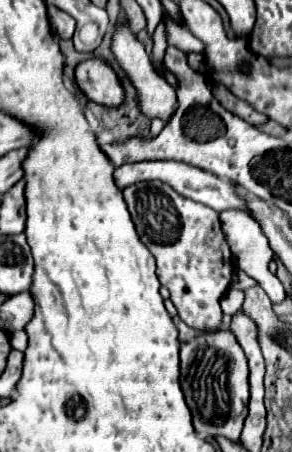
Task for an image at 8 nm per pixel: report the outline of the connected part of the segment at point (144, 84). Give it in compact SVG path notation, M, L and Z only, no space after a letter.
M119 20L117 26L115 26L115 32L113 32L113 42L111 42L111 52L115 56L115 60L119 62L121 70L125 72L125 76L131 80L133 88L137 90L137 100L139 100L139 110L145 118L149 120L163 120L165 124L171 120L173 112L175 112L175 106L177 106L177 94L175 94L175 88L161 76L155 72L153 64L151 64L151 58L149 54L145 52L145 46L143 42L131 32L131 26L127 20Z

